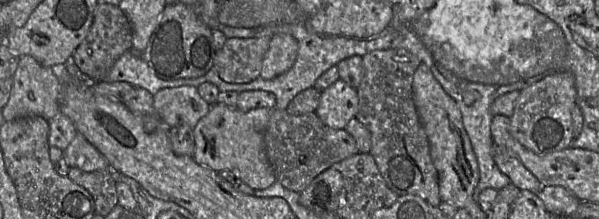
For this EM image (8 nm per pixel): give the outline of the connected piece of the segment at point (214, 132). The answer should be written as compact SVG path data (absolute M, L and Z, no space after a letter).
M225 104L210 106L209 112L193 128L194 161L216 172L229 170L254 190L263 190L274 184L277 177L264 150L264 132L274 108L242 112Z

